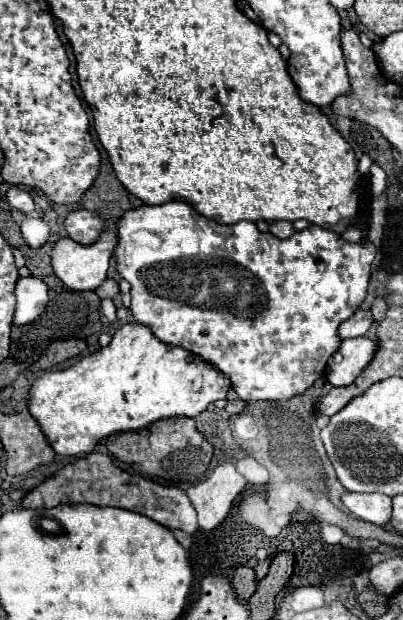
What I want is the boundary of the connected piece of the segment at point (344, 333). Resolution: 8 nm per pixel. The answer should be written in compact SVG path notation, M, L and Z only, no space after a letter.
M358 309L350 319L346 319L340 325L340 337L348 339L348 337L362 337L370 327L372 327L374 319L370 309Z

